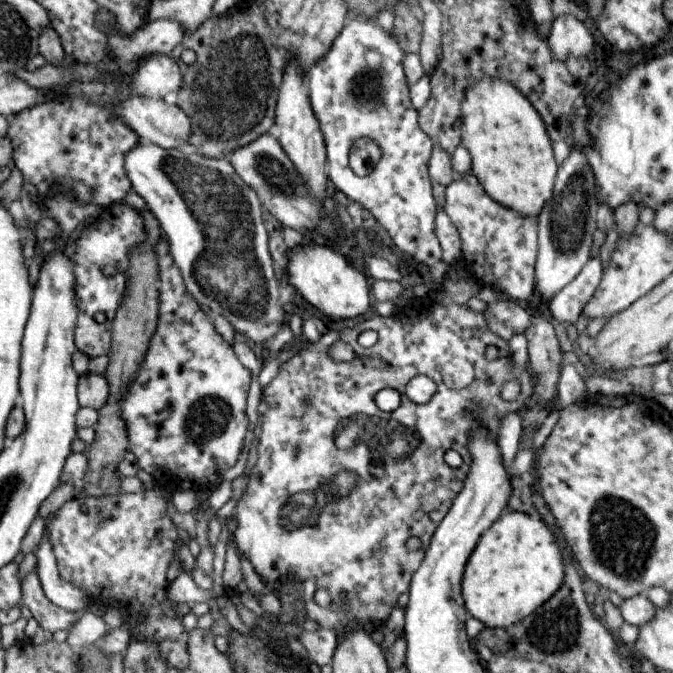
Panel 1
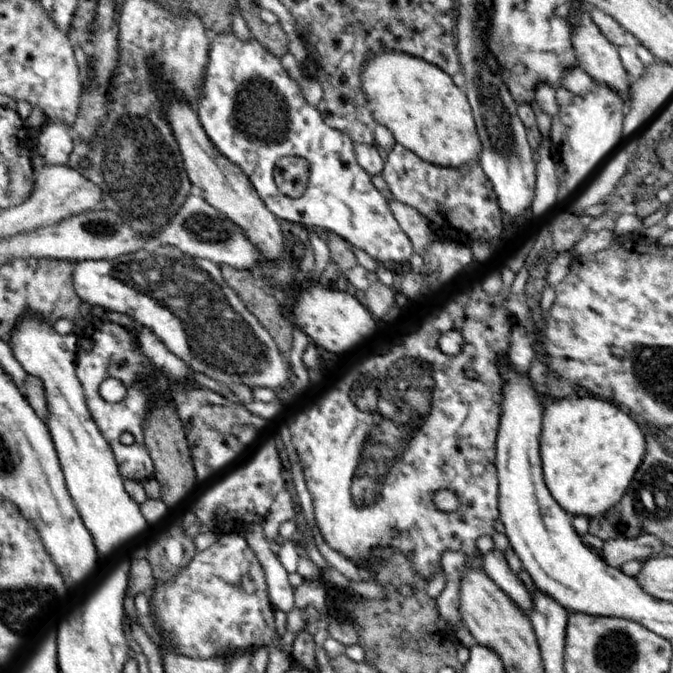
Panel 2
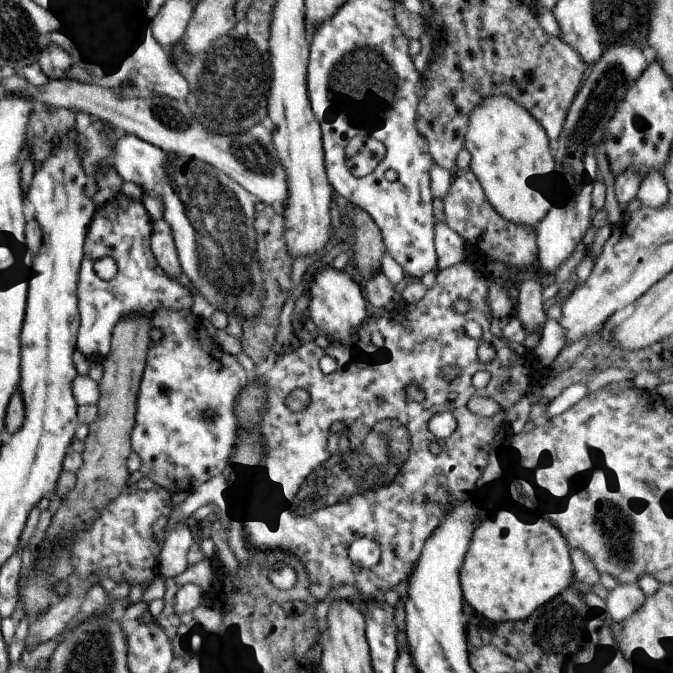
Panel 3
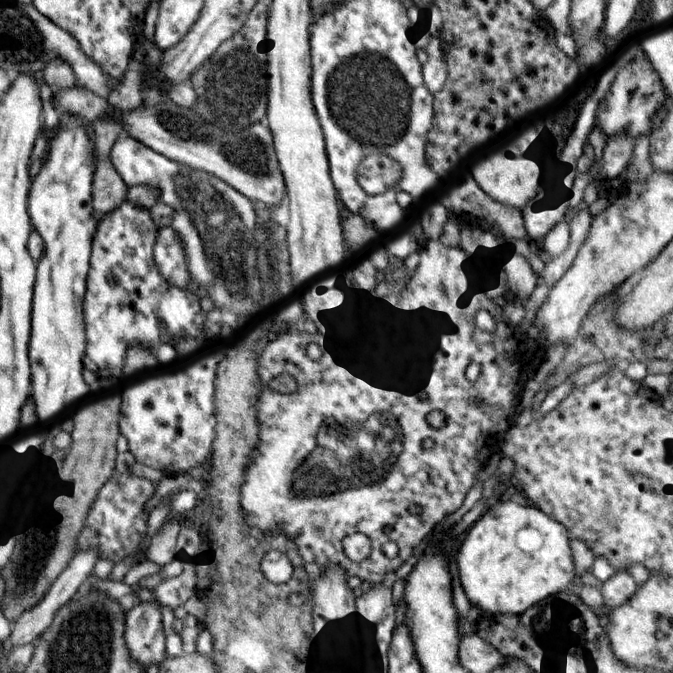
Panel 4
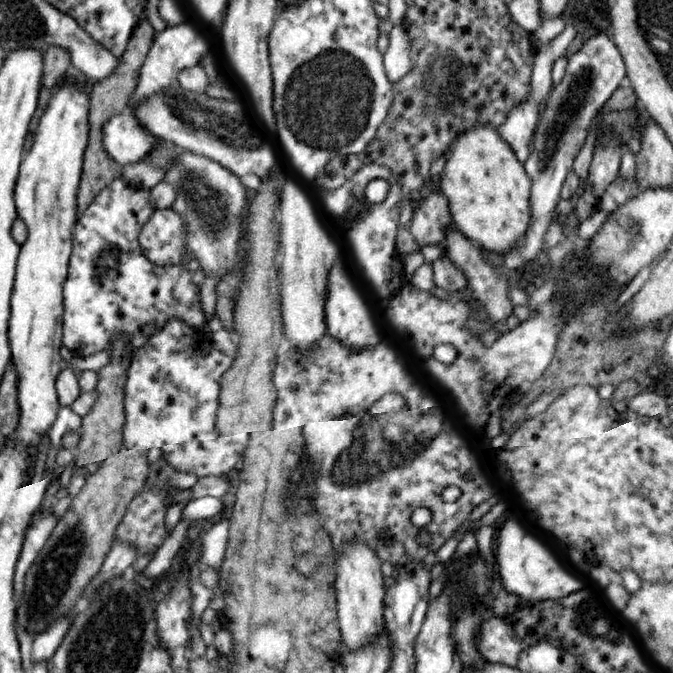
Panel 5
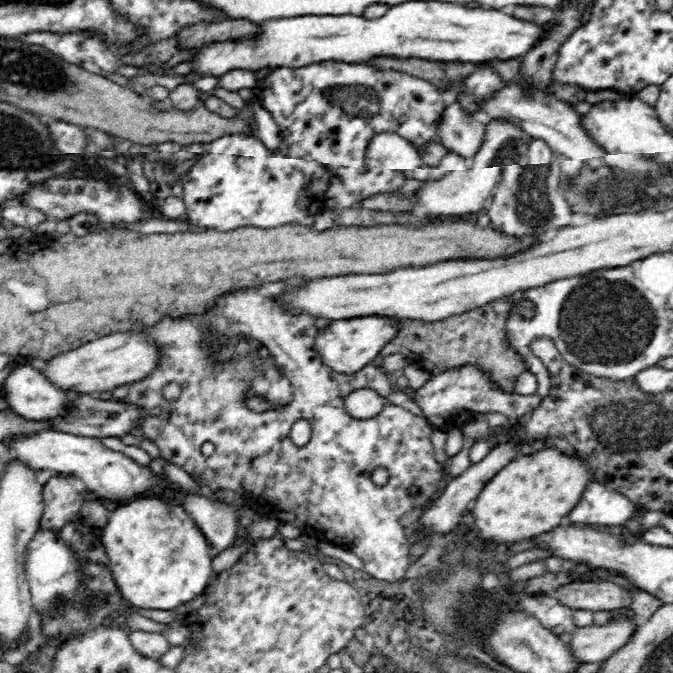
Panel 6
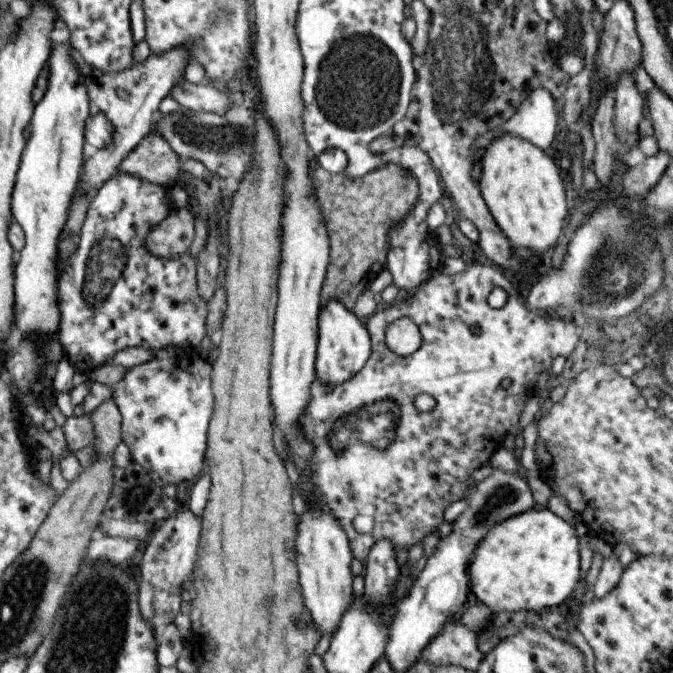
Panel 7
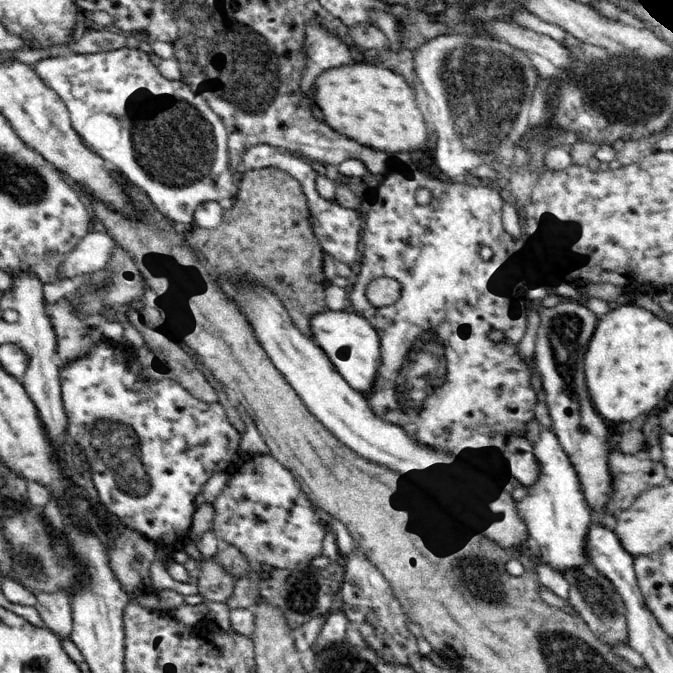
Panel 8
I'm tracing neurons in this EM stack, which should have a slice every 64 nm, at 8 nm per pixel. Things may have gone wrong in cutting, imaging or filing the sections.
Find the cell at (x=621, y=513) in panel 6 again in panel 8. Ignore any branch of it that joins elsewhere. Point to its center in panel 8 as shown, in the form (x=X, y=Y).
(x=327, y=50)

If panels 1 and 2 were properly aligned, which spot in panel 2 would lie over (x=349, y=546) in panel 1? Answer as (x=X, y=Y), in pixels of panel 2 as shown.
(x=426, y=502)

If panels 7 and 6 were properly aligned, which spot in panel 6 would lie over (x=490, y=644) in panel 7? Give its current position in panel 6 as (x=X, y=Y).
(x=71, y=532)

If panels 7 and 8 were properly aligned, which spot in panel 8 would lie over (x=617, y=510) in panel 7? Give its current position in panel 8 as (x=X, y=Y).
(x=658, y=263)

